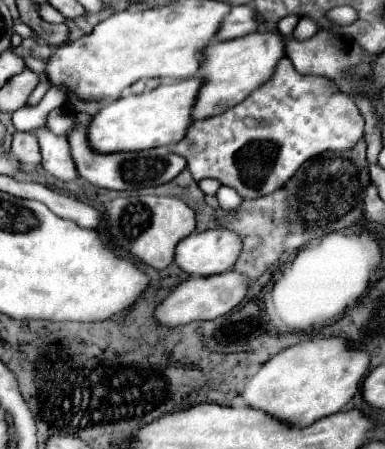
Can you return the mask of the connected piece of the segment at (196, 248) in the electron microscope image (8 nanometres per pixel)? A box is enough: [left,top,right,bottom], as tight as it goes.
[175,231,239,277]

